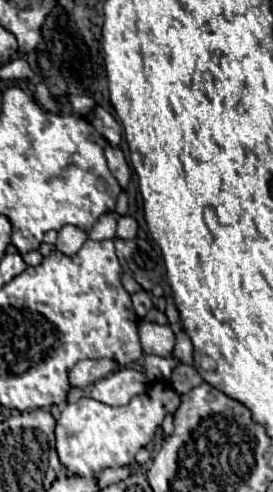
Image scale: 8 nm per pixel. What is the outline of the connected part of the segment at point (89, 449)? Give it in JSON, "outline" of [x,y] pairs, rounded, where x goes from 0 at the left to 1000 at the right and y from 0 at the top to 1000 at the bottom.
{"outline":[[[568,776],[538,797],[495,805],[465,825],[392,825],[341,809],[297,809],[223,837],[209,854],[209,923],[238,951],[289,967],[348,967],[377,951],[429,951],[480,943],[502,915],[531,911],[568,874],[590,866],[604,841],[641,837],[656,825],[656,801],[612,780]]]}

